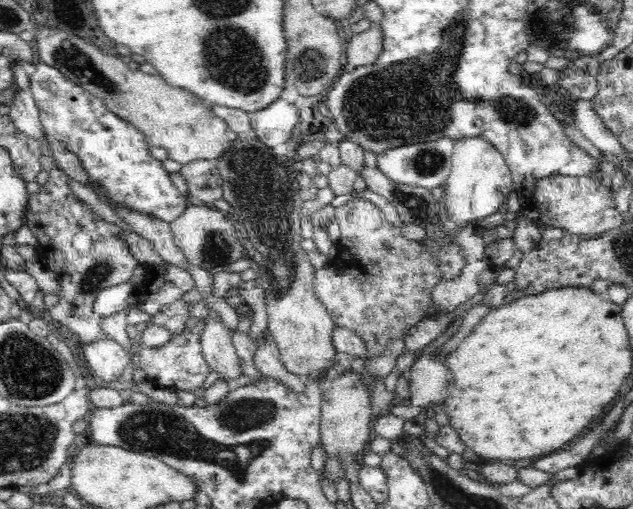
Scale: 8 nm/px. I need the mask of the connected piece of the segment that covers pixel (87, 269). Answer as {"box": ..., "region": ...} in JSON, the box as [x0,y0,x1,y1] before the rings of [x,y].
{"box":[25,166,139,345],"region":[[[57,166],[49,171],[48,180],[39,187],[37,192],[29,196],[26,203],[25,224],[32,230],[32,234],[36,236],[38,241],[37,246],[35,246],[35,252],[38,252],[38,256],[33,257],[38,259],[46,270],[52,270],[56,274],[61,288],[58,304],[49,307],[45,311],[45,316],[52,318],[55,324],[68,326],[73,335],[77,335],[79,338],[79,343],[86,345],[101,340],[101,338],[109,338],[100,327],[102,316],[94,313],[92,308],[97,294],[105,288],[128,282],[139,262],[128,250],[128,243],[124,241],[126,236],[121,235],[122,229],[117,225],[108,223],[96,215],[89,205],[82,203],[68,187],[68,178],[69,176]]]}

